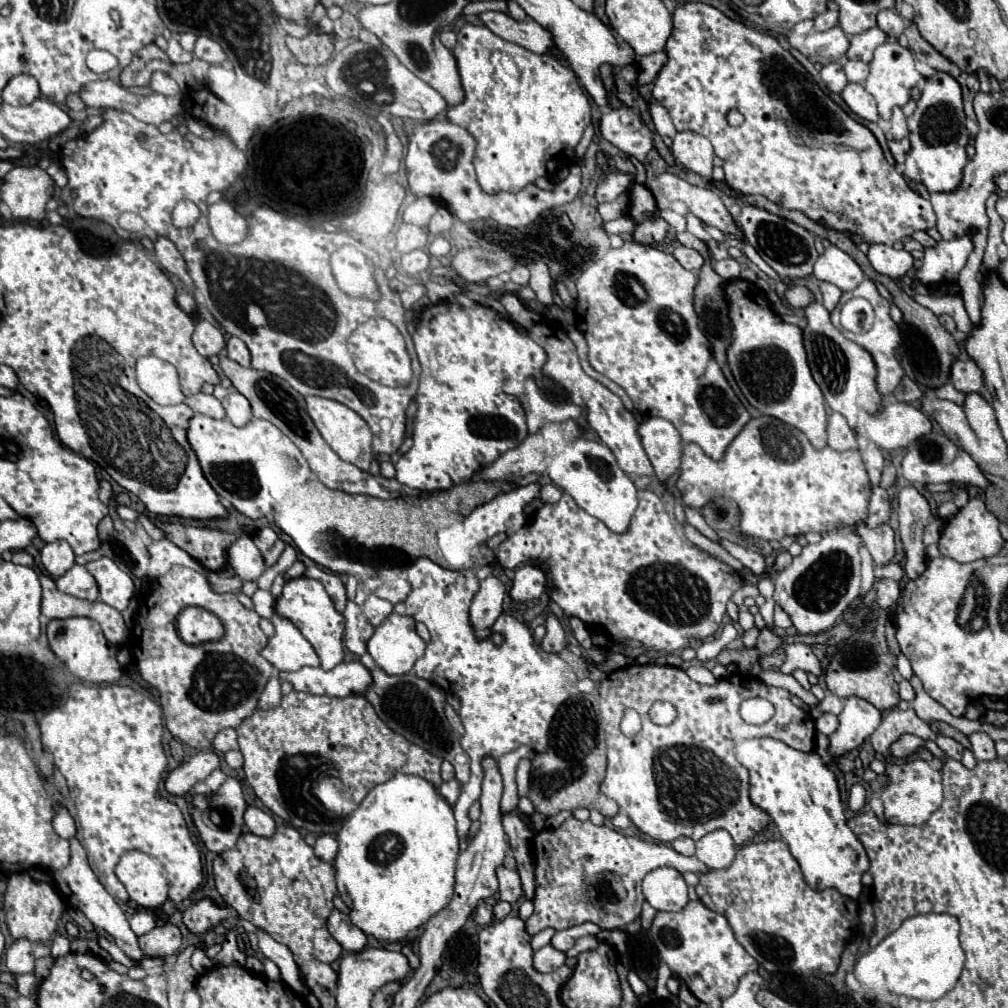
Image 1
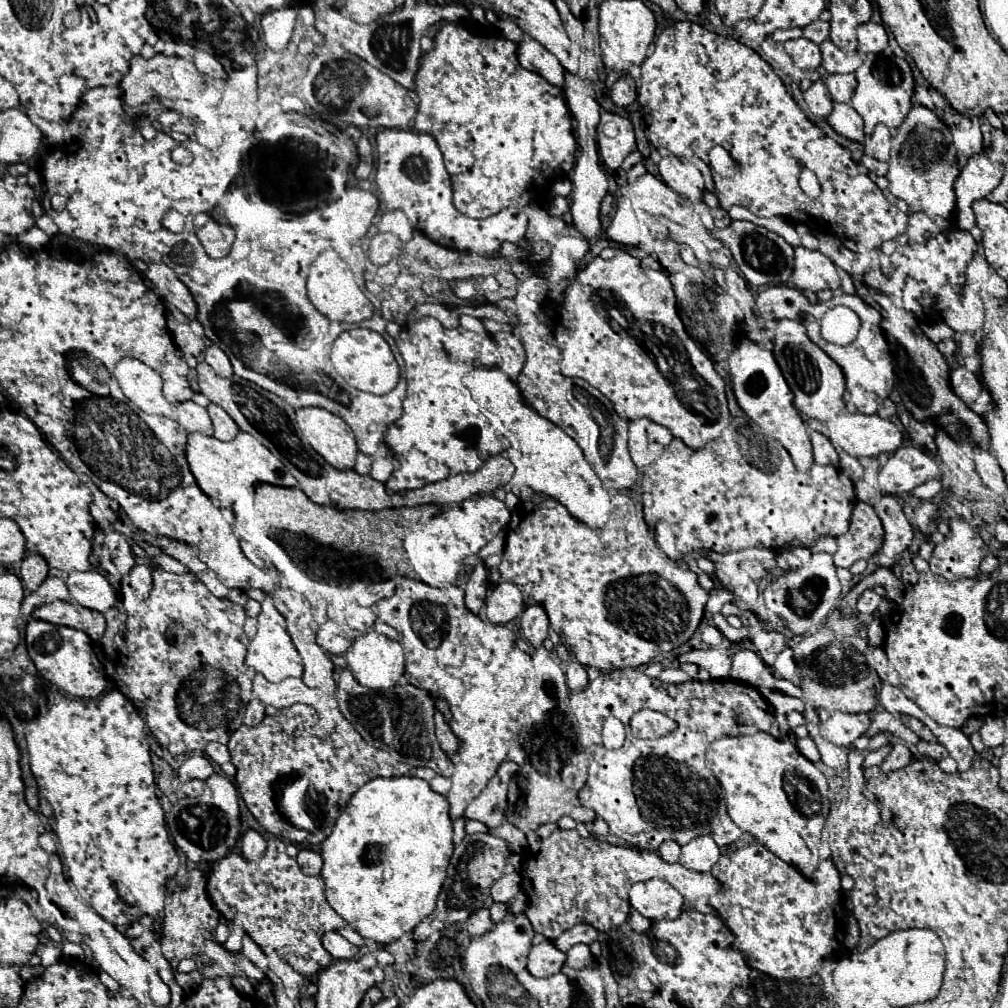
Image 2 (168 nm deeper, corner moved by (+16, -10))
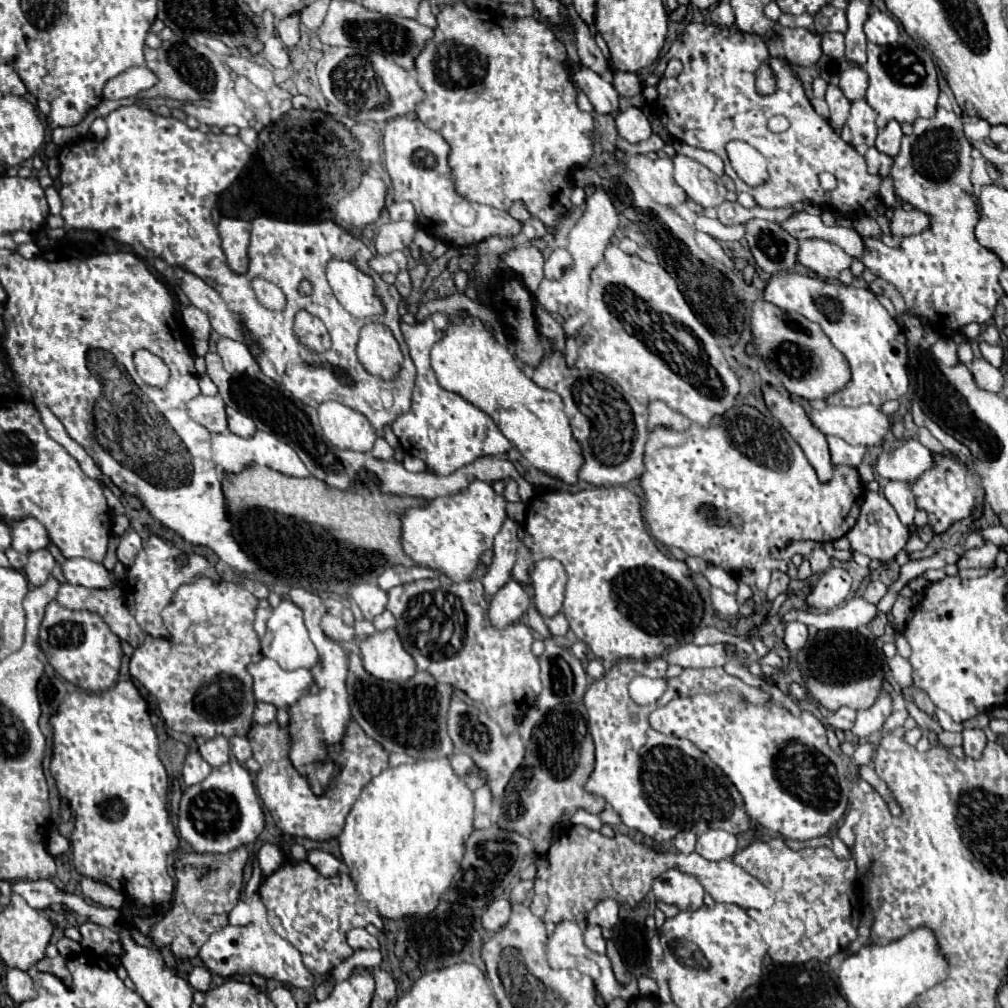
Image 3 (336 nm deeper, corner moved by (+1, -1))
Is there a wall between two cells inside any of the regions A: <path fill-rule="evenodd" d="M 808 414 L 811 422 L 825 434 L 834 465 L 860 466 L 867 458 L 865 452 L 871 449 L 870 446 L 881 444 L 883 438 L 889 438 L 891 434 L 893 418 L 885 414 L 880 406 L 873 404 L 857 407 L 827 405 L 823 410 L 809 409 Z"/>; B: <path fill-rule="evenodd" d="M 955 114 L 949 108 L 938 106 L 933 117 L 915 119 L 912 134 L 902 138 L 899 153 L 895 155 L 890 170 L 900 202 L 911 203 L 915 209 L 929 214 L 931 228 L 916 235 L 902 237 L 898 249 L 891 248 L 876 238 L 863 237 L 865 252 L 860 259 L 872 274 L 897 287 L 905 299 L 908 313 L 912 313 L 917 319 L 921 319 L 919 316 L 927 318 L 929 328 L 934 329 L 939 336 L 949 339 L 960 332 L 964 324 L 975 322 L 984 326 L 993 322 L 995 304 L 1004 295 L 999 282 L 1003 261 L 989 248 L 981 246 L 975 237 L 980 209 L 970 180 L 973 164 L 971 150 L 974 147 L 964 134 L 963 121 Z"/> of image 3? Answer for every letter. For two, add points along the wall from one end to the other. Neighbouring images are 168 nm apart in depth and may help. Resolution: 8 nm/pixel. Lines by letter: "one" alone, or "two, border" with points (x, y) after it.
A: two, border (825, 436), (830, 434), (836, 435), (853, 444), (863, 445), (867, 449)
B: one

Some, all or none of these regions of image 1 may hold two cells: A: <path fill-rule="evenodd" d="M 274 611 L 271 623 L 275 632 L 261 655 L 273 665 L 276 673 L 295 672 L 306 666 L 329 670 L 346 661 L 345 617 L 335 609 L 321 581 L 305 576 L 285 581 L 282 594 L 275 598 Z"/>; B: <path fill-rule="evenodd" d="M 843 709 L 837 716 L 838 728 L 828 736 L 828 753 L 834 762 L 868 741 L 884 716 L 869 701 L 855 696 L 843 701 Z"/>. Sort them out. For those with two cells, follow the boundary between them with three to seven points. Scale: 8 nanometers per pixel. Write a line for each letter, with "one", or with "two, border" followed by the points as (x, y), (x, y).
A: two, border (275, 614), (277, 613), (287, 618), (299, 630), (317, 655), (319, 665)
B: one

